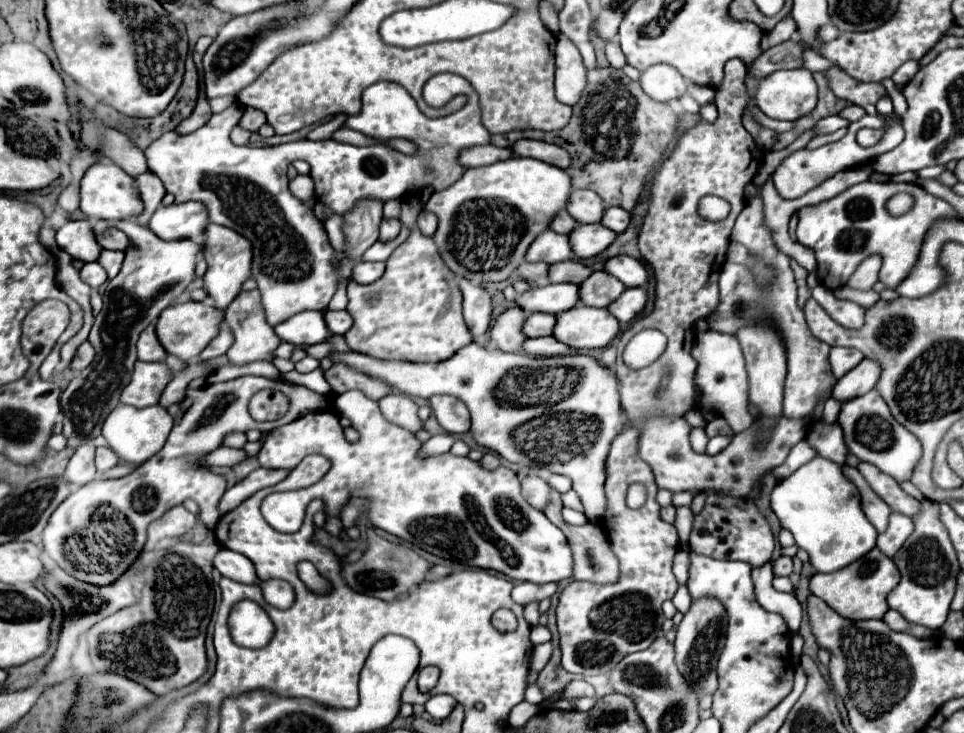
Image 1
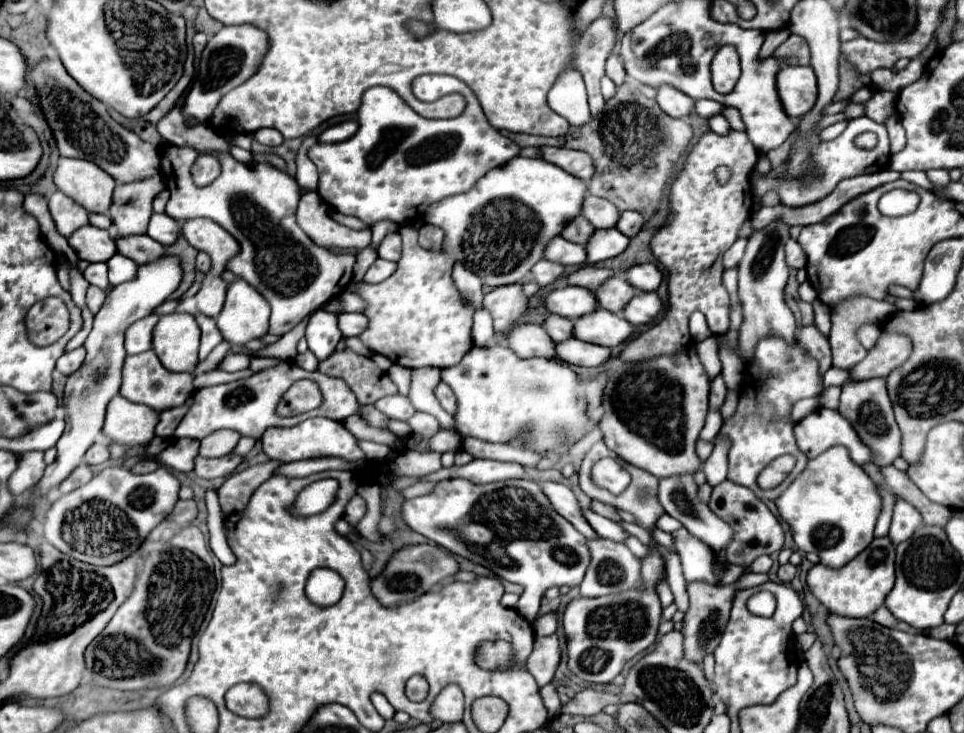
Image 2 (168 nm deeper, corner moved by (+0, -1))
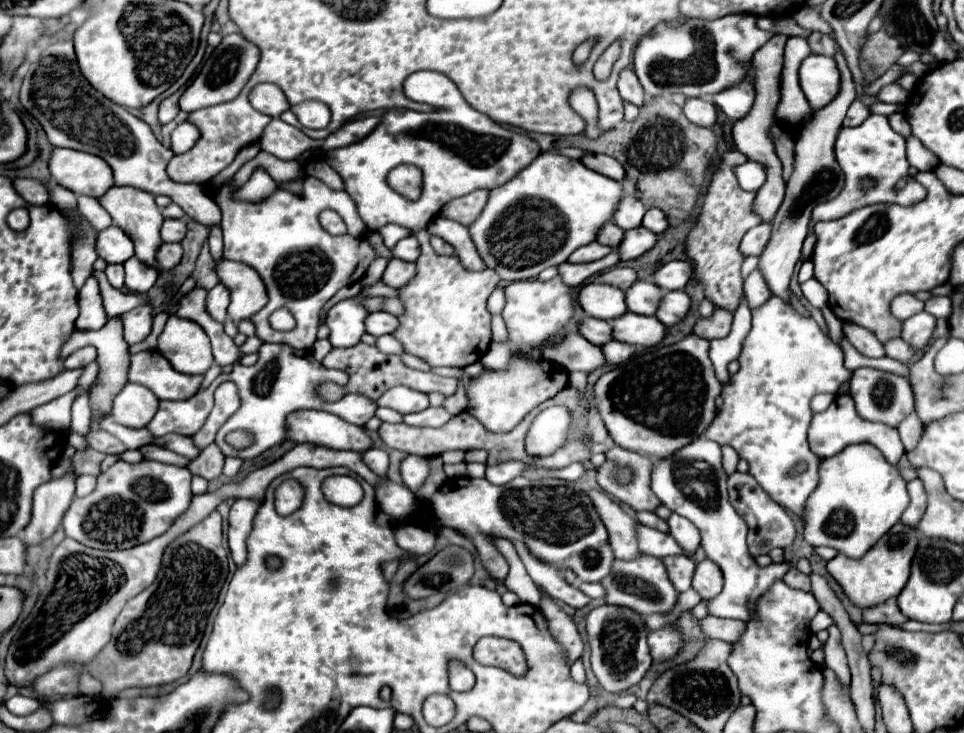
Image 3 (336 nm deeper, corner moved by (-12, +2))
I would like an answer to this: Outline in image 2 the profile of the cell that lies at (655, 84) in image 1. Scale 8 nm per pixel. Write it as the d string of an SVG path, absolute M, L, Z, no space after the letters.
M662 85L658 89L658 97L656 103L660 105L660 109L676 119L688 119L692 115L694 109L694 99L680 93L678 89L672 89L670 85Z

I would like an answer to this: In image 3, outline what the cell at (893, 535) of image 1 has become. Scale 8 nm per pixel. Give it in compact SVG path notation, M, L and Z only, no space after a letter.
M918 478L908 482L908 494L910 494L910 504L904 510L900 522L904 522L906 526L916 528L920 518L924 516L924 510L926 510L926 492L924 492L924 486Z

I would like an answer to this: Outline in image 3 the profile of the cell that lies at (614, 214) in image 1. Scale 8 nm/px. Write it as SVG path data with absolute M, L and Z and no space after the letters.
M650 208L650 210L646 212L646 216L644 216L642 226L648 228L648 230L652 230L654 234L660 234L660 232L664 232L664 230L668 228L668 220L666 220L666 216L664 216L662 210Z

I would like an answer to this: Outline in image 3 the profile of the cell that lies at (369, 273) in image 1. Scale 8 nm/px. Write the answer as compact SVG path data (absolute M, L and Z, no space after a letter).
M392 258L392 260L388 262L388 268L386 268L382 280L384 280L390 288L400 288L400 286L404 286L406 282L410 282L414 274L416 274L416 264L414 264L414 262L404 262L404 260Z

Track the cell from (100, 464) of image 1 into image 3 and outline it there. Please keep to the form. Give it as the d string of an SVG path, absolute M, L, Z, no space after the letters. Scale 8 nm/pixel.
M104 430L92 432L88 436L88 444L90 444L90 448L104 452L104 454L122 454L126 450L126 446L120 440L116 440L112 434L108 434Z

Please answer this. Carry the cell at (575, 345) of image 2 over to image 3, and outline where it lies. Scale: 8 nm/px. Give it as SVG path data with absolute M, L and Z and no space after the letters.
M612 340L612 342L606 342L602 346L604 350L604 358L608 364L622 364L626 362L630 356L634 356L636 348L630 346L630 344L624 344L624 342L618 342L618 340Z

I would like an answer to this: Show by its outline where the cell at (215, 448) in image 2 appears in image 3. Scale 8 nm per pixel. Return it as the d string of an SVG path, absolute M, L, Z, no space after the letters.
M210 444L186 468L194 476L202 476L206 480L214 480L214 478L218 478L222 474L222 466L224 466L224 454L222 454L222 450L216 444Z

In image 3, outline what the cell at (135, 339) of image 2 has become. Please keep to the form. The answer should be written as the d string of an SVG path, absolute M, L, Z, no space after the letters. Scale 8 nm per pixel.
M140 306L126 314L122 314L124 322L124 338L128 344L144 342L152 332L152 306Z

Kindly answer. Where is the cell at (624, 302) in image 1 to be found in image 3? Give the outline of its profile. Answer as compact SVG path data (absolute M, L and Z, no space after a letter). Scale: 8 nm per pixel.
M674 290L674 292L666 292L662 296L660 306L654 316L660 318L660 322L664 322L664 326L672 326L686 316L688 308L690 308L688 294L684 290Z

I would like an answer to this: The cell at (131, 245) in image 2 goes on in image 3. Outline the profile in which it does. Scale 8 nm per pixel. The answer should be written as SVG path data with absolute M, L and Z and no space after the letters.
M162 242L160 248L158 248L156 258L158 258L158 266L162 270L170 270L170 268L174 268L180 262L182 246L180 244L166 244L166 242Z

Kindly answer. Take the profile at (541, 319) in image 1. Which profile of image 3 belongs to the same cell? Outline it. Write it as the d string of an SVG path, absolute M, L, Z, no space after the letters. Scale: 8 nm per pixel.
M586 316L586 318L580 320L578 332L580 332L588 342L592 342L592 344L596 344L596 346L602 346L602 344L606 344L608 340L612 340L612 336L610 336L610 332L612 332L610 324L608 324L606 320L598 320L598 318L590 318L590 316Z

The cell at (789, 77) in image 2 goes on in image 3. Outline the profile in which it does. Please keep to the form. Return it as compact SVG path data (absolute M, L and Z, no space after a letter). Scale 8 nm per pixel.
M810 54L800 64L800 88L814 112L824 108L838 94L838 84L840 72L830 56Z

